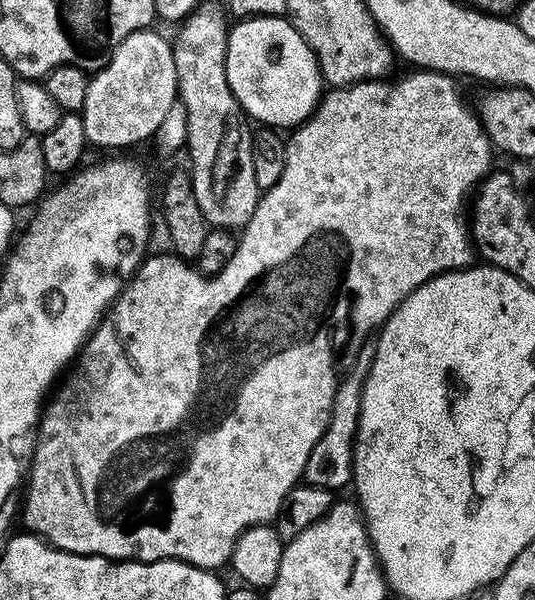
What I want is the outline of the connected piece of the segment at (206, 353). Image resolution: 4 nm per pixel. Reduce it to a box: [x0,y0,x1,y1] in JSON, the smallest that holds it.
[23,71,495,571]

